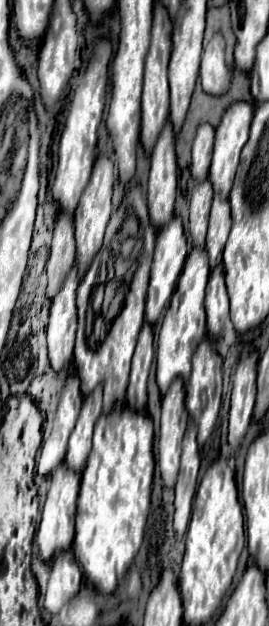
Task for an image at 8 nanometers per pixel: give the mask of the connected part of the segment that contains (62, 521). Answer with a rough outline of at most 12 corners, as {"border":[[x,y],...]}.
{"border":[[64,463],[50,475],[38,547],[44,561],[74,539],[82,475]]}

